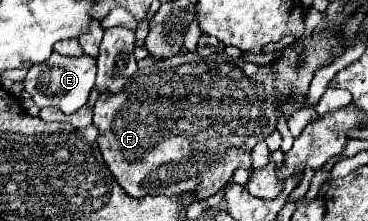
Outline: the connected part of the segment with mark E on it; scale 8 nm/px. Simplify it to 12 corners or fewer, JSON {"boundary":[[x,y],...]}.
{"boundary":[[62,57],[28,69],[22,91],[66,115],[86,105],[96,57]]}

